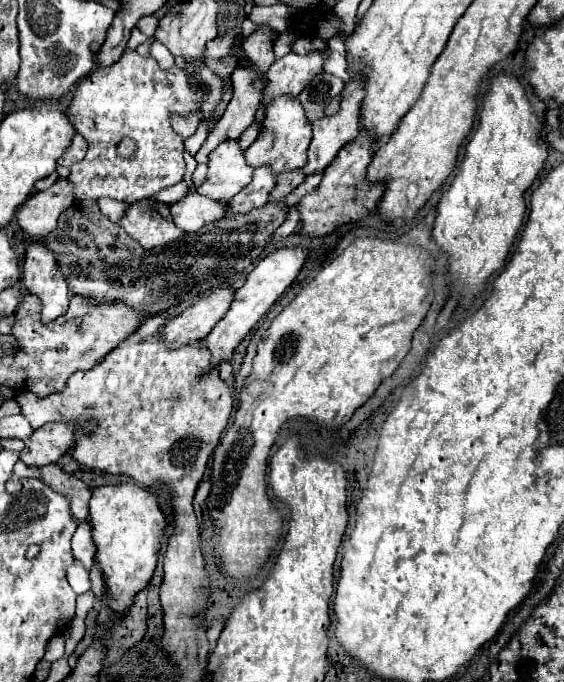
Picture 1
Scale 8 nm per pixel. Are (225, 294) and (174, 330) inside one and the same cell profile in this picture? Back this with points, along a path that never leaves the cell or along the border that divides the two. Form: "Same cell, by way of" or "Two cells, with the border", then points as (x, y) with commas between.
Same cell, by way of (197, 318)

